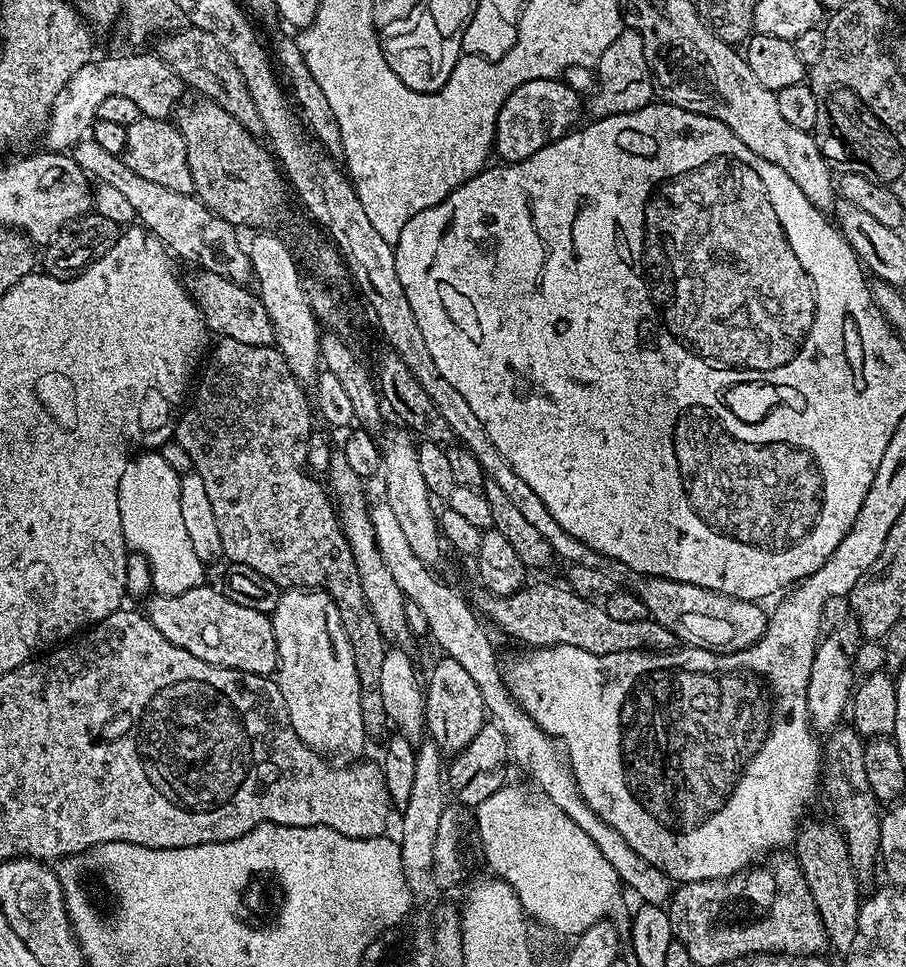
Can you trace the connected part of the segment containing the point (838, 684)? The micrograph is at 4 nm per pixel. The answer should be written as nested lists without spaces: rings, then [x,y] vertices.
[[[854,618],[840,621],[821,639],[811,666],[810,682],[807,684],[807,710],[811,727],[820,734],[839,727],[841,716],[847,711],[856,682],[853,654],[861,641],[860,624]]]

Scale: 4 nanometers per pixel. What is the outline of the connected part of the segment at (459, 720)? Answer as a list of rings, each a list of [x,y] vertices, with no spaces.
[[[449,656],[440,658],[428,680],[425,693],[427,731],[444,754],[460,753],[466,746],[470,746],[486,722],[482,694],[474,678],[470,678],[470,673]]]

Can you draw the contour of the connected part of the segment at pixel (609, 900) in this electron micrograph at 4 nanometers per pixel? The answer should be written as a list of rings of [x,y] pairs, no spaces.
[[[511,784],[490,794],[490,798],[486,798],[486,802],[474,810],[480,848],[484,851],[485,862],[493,868],[489,869],[514,889],[525,913],[533,921],[541,920],[546,927],[564,936],[577,938],[595,923],[609,918],[615,918],[614,923],[620,930],[627,929],[629,917],[616,917],[624,908],[625,893],[614,866],[602,858],[602,850],[598,850],[598,846],[586,838],[585,832],[579,826],[574,826],[574,822],[570,822],[570,818],[566,818],[566,814],[562,814],[562,810],[558,810],[558,806],[554,806],[554,802],[550,802],[547,796],[536,790],[527,792]]]

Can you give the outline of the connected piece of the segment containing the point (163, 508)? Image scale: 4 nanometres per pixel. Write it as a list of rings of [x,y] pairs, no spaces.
[[[140,454],[128,461],[118,486],[118,510],[122,514],[124,540],[133,553],[143,554],[148,559],[153,589],[162,596],[177,596],[205,583],[206,565],[200,561],[198,554],[194,554],[194,545],[186,535],[186,525],[182,522],[180,477],[159,454]]]

